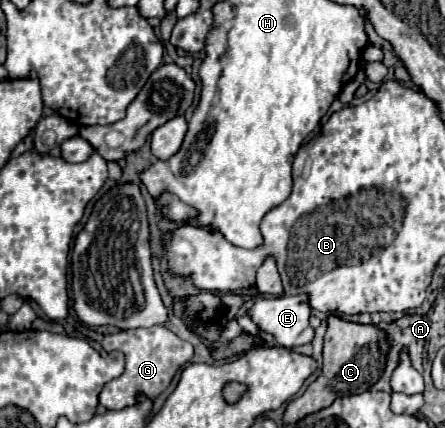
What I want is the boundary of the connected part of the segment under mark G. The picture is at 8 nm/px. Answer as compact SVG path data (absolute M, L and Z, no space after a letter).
M162 325L140 327L140 329L124 329L114 335L106 335L102 341L104 349L118 349L126 355L126 371L104 385L100 393L100 405L106 409L124 409L136 403L136 391L144 391L150 399L158 397L174 379L176 371L182 369L194 355L194 347L188 341L182 341L170 329Z

